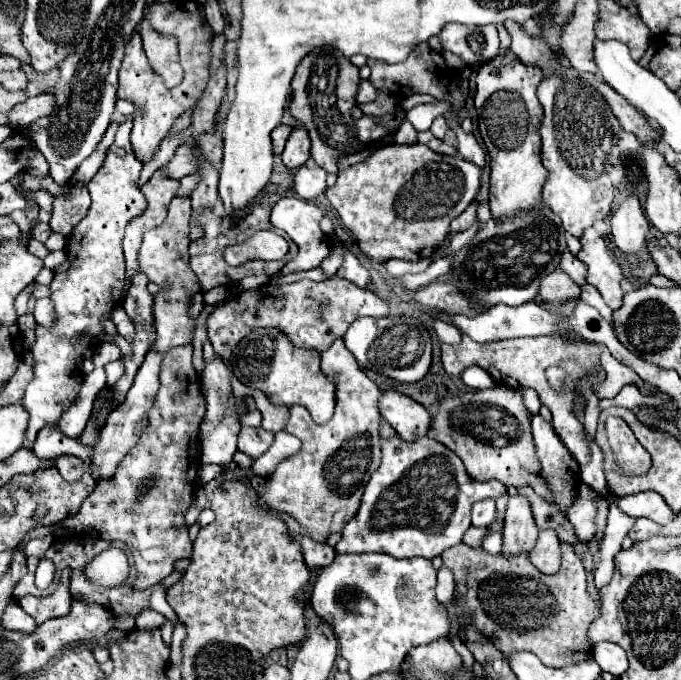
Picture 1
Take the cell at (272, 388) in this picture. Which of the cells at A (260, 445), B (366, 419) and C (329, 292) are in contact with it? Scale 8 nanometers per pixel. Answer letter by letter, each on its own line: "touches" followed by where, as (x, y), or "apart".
A: apart
B: touches (334, 399)
C: touches (281, 333)

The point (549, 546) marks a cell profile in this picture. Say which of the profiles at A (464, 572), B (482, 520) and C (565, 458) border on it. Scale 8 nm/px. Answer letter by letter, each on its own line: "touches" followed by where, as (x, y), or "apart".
A: touches (541, 571)
B: apart
C: apart

